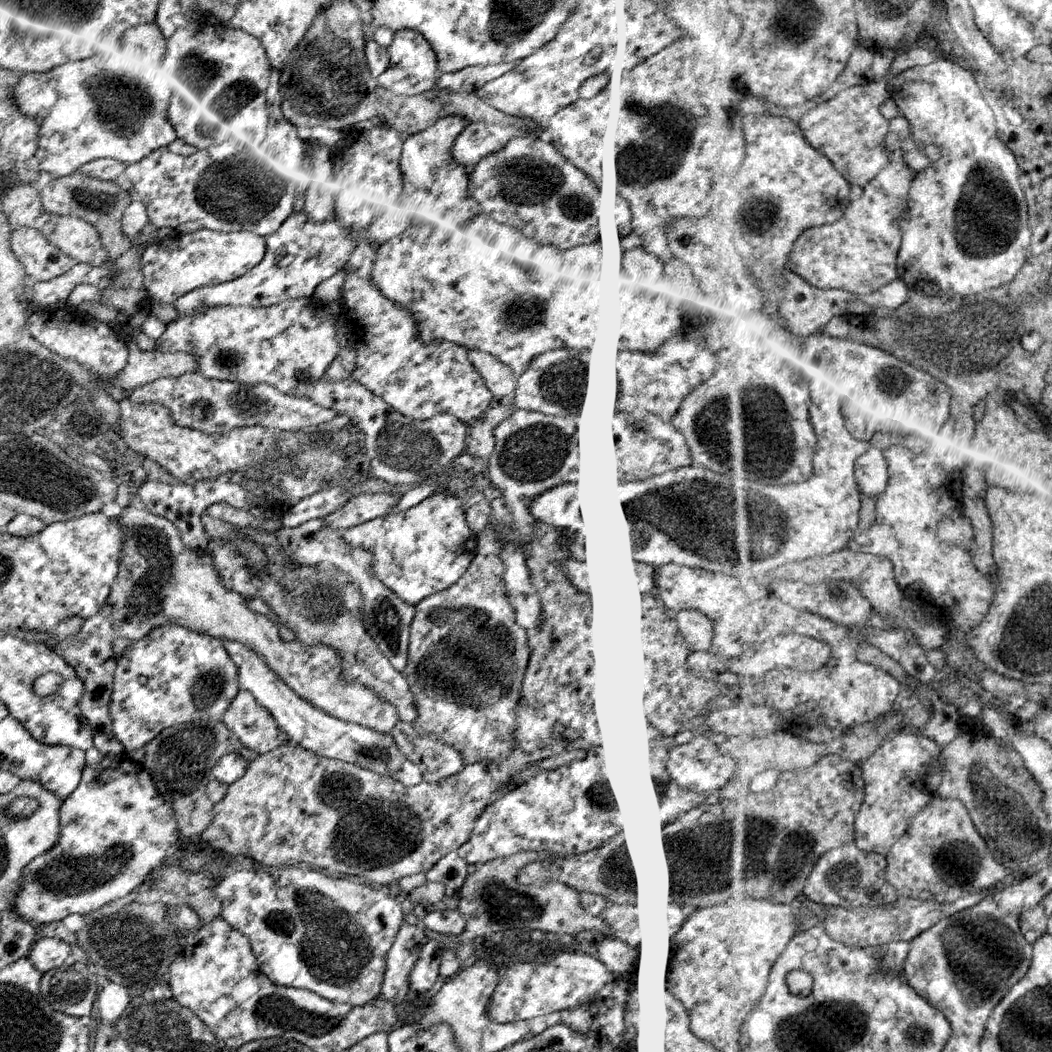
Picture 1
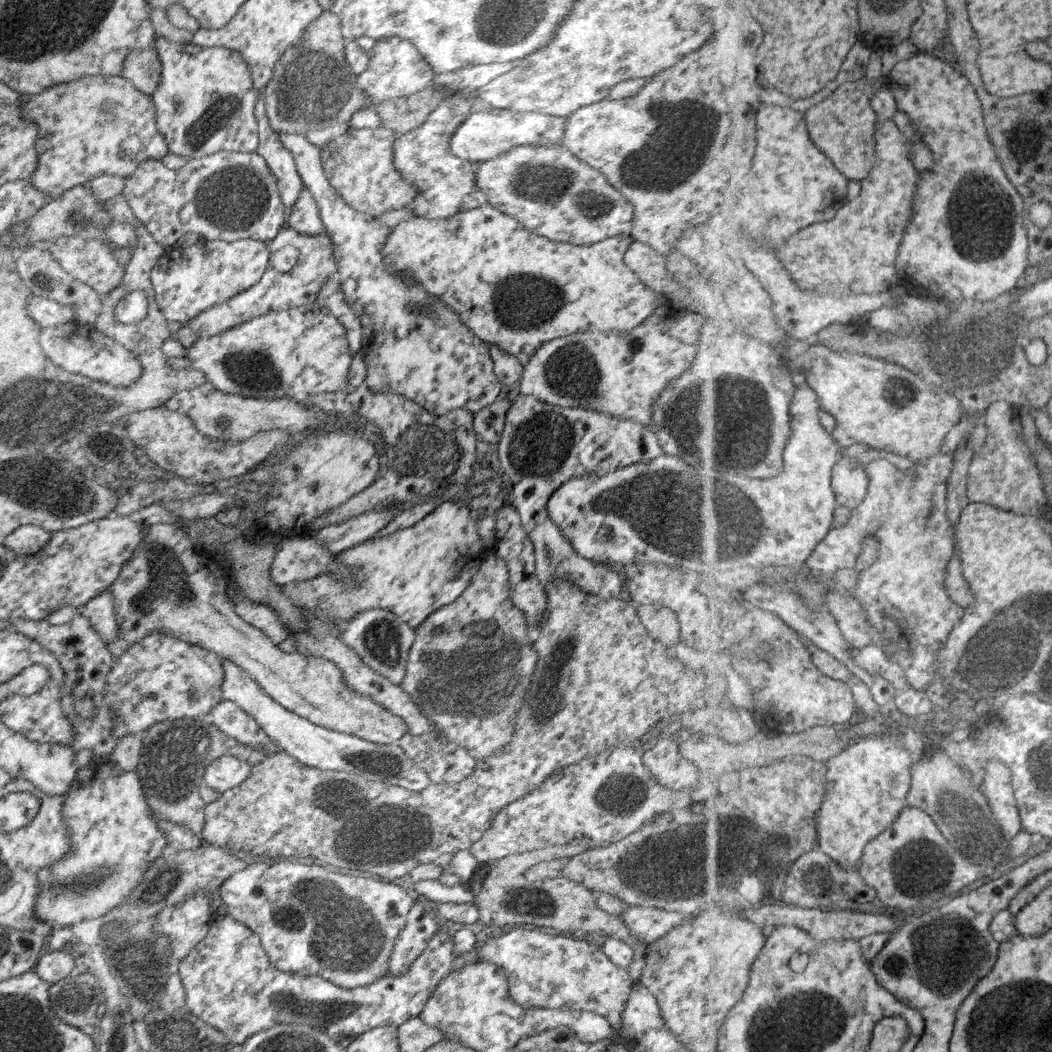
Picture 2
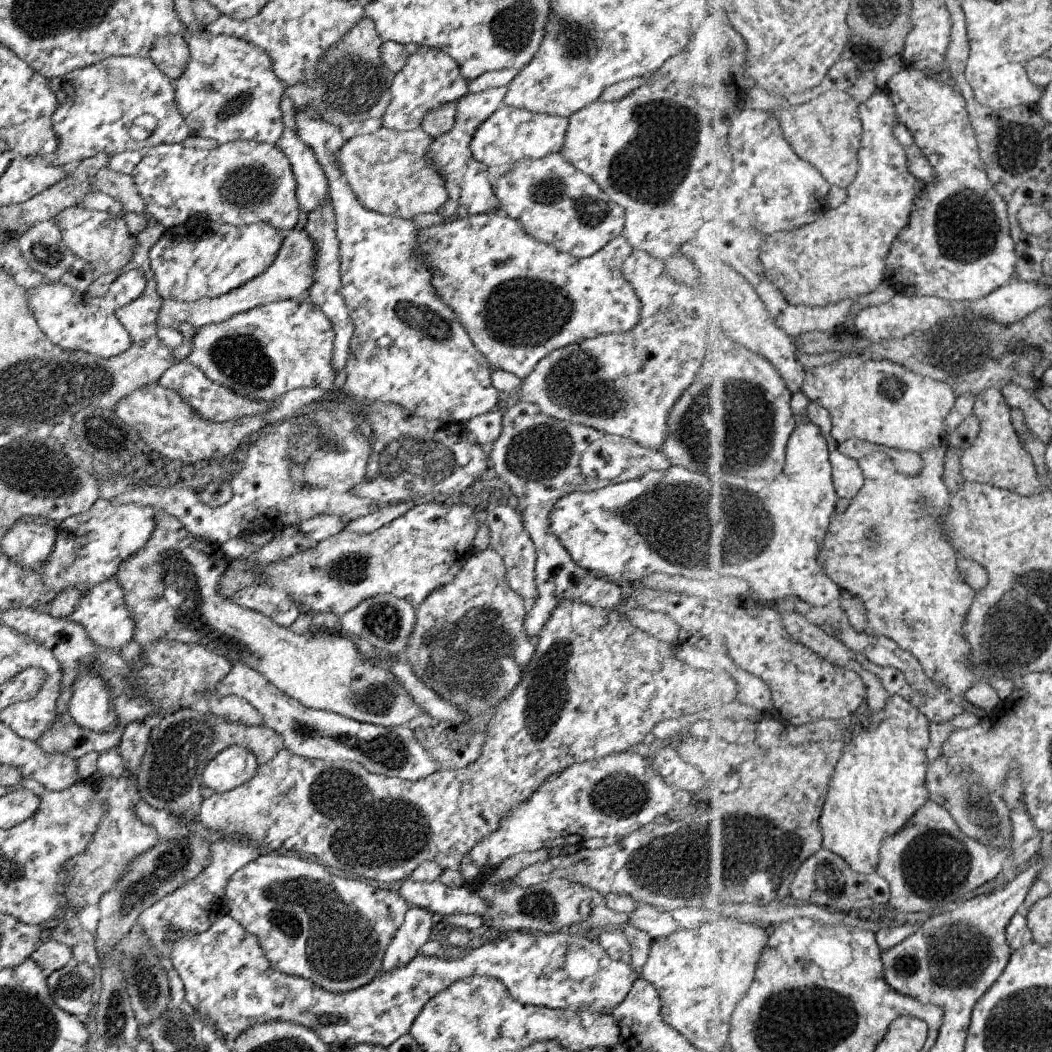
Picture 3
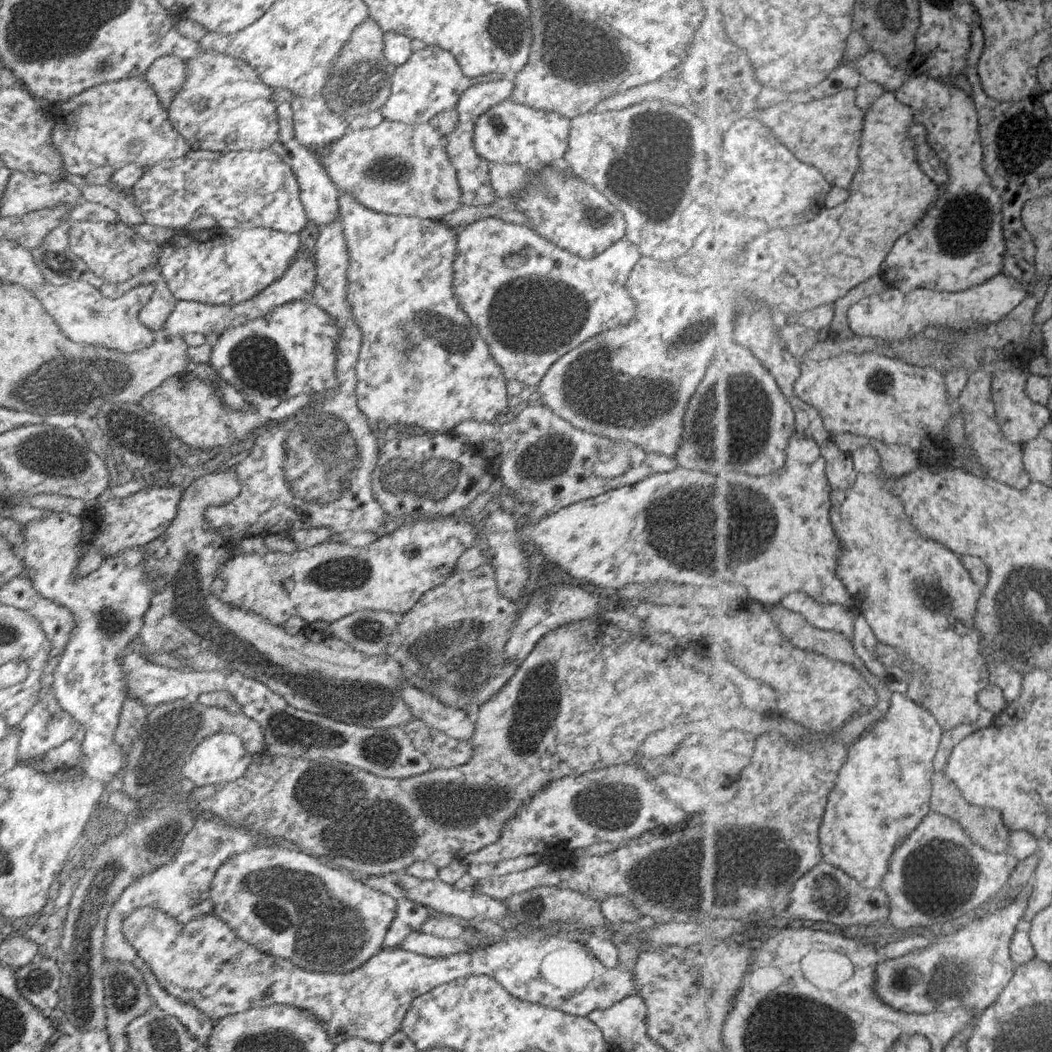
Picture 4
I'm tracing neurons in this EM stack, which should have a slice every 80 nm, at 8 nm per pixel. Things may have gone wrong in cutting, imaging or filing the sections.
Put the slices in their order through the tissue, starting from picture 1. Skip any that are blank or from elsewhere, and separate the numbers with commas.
1, 2, 3, 4

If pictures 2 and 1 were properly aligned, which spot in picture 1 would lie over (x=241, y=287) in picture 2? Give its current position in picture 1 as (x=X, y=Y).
(x=232, y=278)

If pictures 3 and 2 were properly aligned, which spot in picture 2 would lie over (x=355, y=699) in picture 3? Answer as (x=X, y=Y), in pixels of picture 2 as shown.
(x=347, y=717)

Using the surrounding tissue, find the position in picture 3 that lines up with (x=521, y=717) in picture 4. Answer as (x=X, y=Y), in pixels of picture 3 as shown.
(x=529, y=707)

